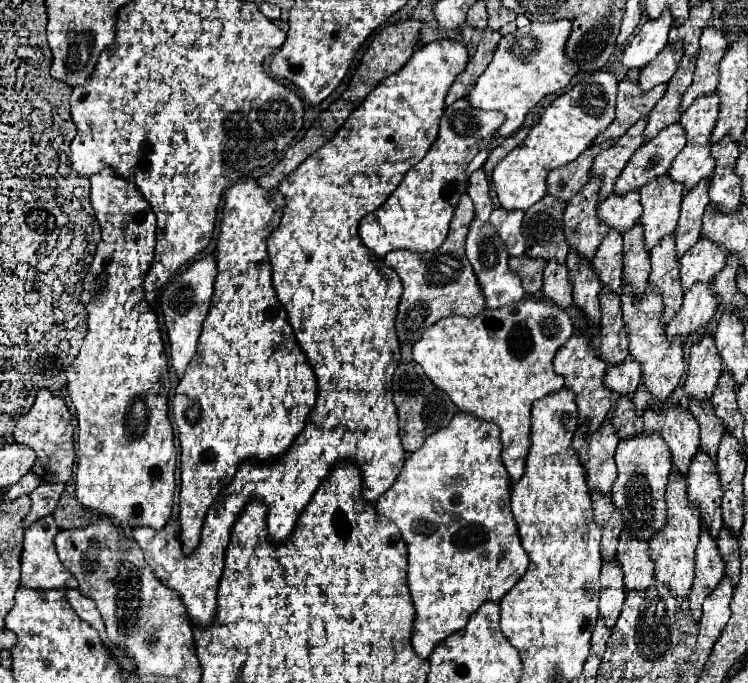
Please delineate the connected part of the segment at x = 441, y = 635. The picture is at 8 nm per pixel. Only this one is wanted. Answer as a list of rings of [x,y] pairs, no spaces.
[[[456,413],[454,419],[450,421],[448,427],[442,427],[440,431],[432,433],[424,445],[410,453],[400,475],[396,477],[394,485],[384,493],[380,495],[380,499],[376,501],[376,509],[378,509],[378,515],[390,519],[392,523],[398,525],[404,541],[406,541],[406,547],[408,547],[408,587],[410,587],[410,595],[412,595],[412,601],[414,601],[414,607],[416,607],[416,621],[414,621],[414,639],[412,639],[412,645],[414,645],[414,651],[428,659],[430,653],[434,651],[434,647],[438,643],[442,643],[446,637],[450,637],[452,633],[460,631],[466,627],[470,615],[486,601],[500,601],[514,583],[518,583],[518,579],[526,573],[526,567],[530,563],[526,551],[522,549],[522,543],[520,543],[520,535],[518,535],[518,527],[516,527],[516,521],[514,521],[514,515],[510,511],[510,489],[512,489],[512,483],[510,483],[510,475],[502,463],[502,443],[500,443],[500,429],[496,423],[490,423],[490,421],[482,421],[474,415],[468,415],[468,413]]]

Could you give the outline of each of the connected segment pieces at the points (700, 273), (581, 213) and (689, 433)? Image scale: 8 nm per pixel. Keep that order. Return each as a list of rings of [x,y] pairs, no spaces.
[[[700,237],[680,259],[680,281],[684,289],[694,283],[710,283],[724,267],[728,251],[710,239]]]
[[[590,177],[590,181],[568,201],[564,211],[564,235],[570,247],[584,255],[584,259],[592,259],[596,255],[598,245],[610,231],[596,213],[600,205],[600,187],[602,179]]]
[[[660,407],[646,409],[642,413],[644,433],[658,431],[662,439],[668,443],[674,467],[686,477],[692,453],[696,453],[700,445],[700,427],[694,415],[688,409],[678,407]]]

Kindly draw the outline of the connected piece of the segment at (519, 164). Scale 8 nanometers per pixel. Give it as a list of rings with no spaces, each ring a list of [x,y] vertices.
[[[596,73],[596,79],[578,81],[570,91],[556,97],[540,121],[532,127],[528,137],[512,149],[492,171],[498,201],[504,209],[528,209],[546,195],[546,175],[586,151],[592,141],[614,121],[616,107],[616,85],[614,73]]]

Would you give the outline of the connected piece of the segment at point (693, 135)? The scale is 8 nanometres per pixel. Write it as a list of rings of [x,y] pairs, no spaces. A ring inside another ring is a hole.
[[[714,91],[712,95],[700,95],[698,99],[694,99],[694,103],[682,113],[682,119],[680,123],[686,127],[686,137],[688,137],[688,143],[686,147],[678,153],[678,157],[674,159],[668,175],[678,181],[678,183],[684,183],[686,189],[692,189],[696,187],[696,183],[700,183],[702,179],[708,179],[712,173],[714,173],[714,157],[710,153],[710,135],[712,135],[712,129],[716,125],[716,119],[718,119],[718,111],[720,111],[720,97],[718,93]]]

